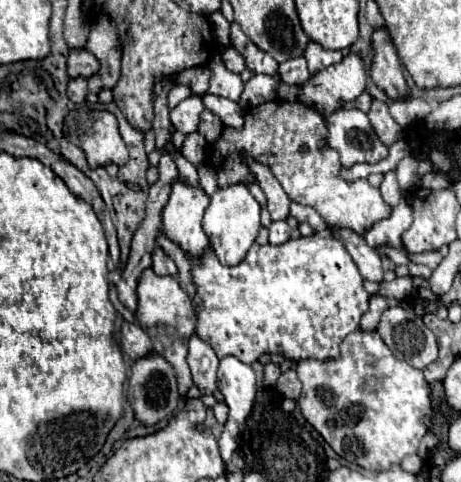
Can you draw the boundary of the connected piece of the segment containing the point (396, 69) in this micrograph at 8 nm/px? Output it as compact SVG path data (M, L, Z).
M377 29L373 33L373 49L375 49L375 57L373 57L371 77L373 77L375 85L379 89L383 89L389 99L395 99L395 101L409 99L411 91L405 83L395 45L393 45L391 37L387 35L387 31Z

